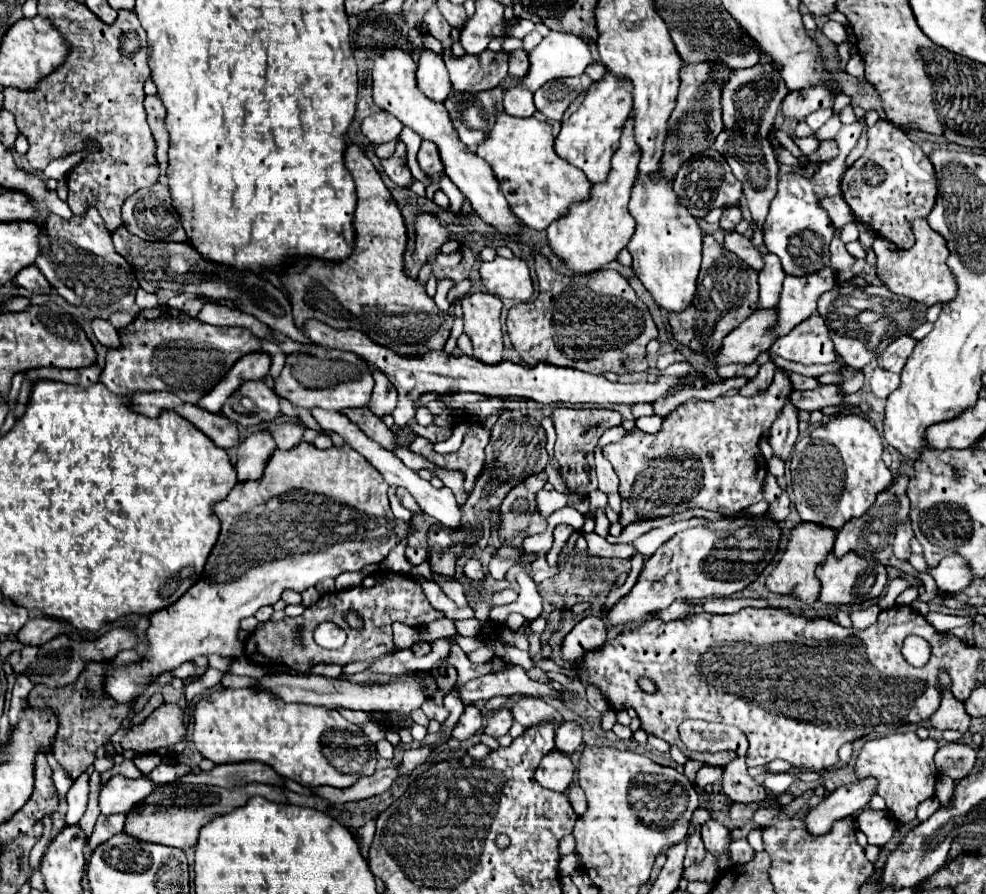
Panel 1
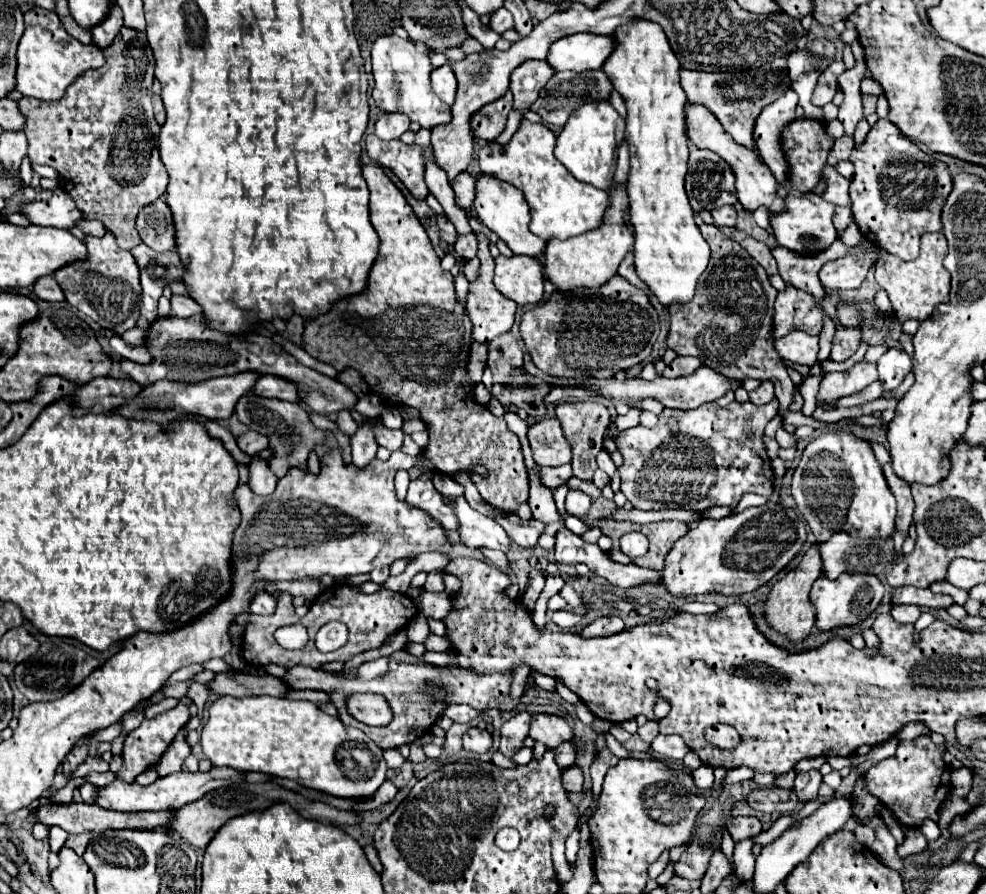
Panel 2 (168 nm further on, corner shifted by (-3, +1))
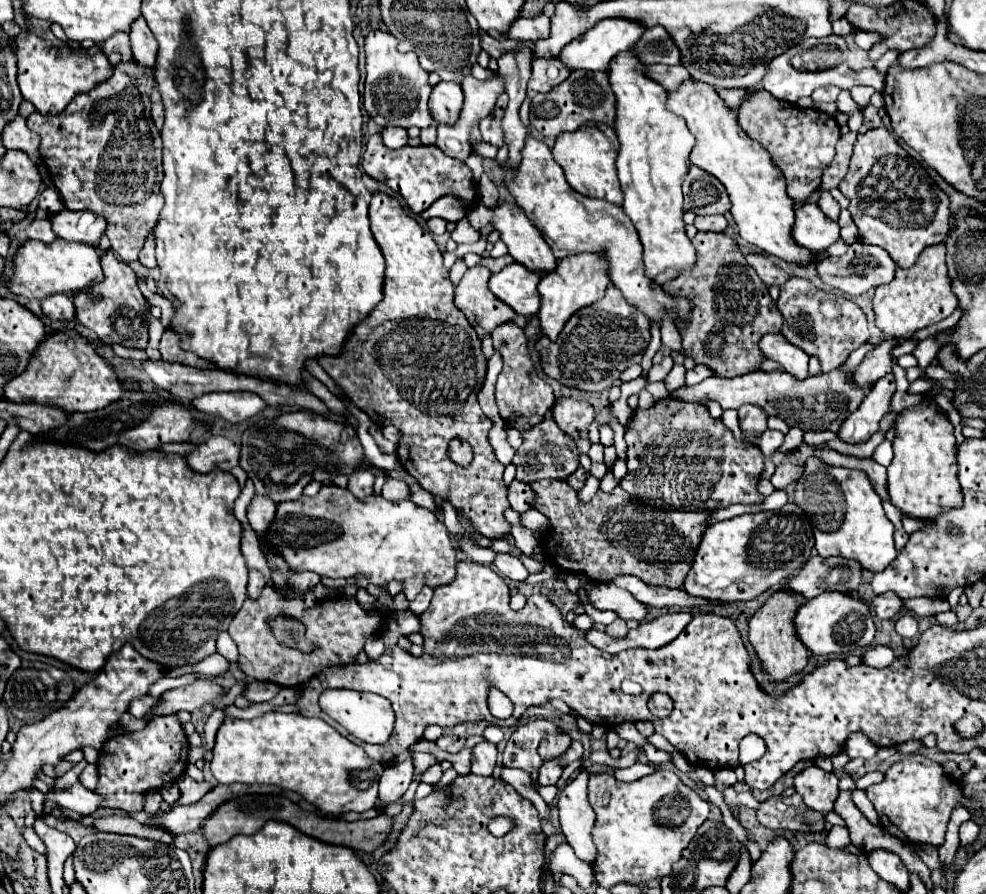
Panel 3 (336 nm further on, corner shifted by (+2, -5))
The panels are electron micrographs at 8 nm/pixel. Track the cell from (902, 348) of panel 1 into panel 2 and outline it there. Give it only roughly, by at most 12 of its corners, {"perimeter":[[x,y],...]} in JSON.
{"perimeter":[[889,349],[879,359],[885,391],[895,391],[913,369],[905,351]]}

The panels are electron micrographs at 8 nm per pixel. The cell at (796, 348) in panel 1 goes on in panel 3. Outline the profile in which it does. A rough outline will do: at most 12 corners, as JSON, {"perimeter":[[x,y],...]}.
{"perimeter":[[784,335],[760,339],[760,351],[792,377],[808,377],[808,355]]}

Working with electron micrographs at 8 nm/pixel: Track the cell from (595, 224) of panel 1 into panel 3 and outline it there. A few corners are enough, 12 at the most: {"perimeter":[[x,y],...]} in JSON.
{"perimeter":[[604,253],[560,259],[538,285],[542,333],[568,317],[610,285]]}

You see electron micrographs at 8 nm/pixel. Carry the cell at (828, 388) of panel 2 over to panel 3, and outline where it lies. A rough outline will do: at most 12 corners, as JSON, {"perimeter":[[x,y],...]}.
{"perimeter":[[896,339],[882,341],[866,353],[852,373],[856,385],[876,383],[890,373],[890,349]]}

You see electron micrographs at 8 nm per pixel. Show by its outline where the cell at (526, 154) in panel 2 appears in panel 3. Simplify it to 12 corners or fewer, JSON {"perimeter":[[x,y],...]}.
{"perimeter":[[528,137],[504,187],[556,259],[604,251],[608,275],[648,319],[688,317],[644,275],[622,207],[576,193]]}

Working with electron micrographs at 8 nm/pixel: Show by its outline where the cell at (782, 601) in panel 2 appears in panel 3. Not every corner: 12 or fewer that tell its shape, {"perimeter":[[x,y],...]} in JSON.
{"perimeter":[[778,589],[750,617],[770,681],[806,667],[796,637],[804,597]]}

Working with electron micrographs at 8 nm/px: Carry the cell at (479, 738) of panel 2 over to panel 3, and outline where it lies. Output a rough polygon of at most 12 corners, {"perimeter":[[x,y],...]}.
{"perimeter":[[482,741],[472,749],[472,773],[492,775],[496,745]]}

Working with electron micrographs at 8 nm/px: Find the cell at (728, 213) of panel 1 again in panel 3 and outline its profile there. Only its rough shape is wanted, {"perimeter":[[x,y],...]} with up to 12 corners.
{"perimeter":[[724,215],[696,217],[698,231],[724,231]]}

